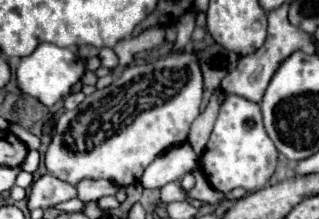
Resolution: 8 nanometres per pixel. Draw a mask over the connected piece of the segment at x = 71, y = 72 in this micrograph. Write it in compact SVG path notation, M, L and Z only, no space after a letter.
M44 42L30 56L20 60L20 66L16 70L16 82L24 94L40 100L44 106L54 106L64 96L70 94L72 86L82 78L84 70L86 70L84 60L74 50Z

